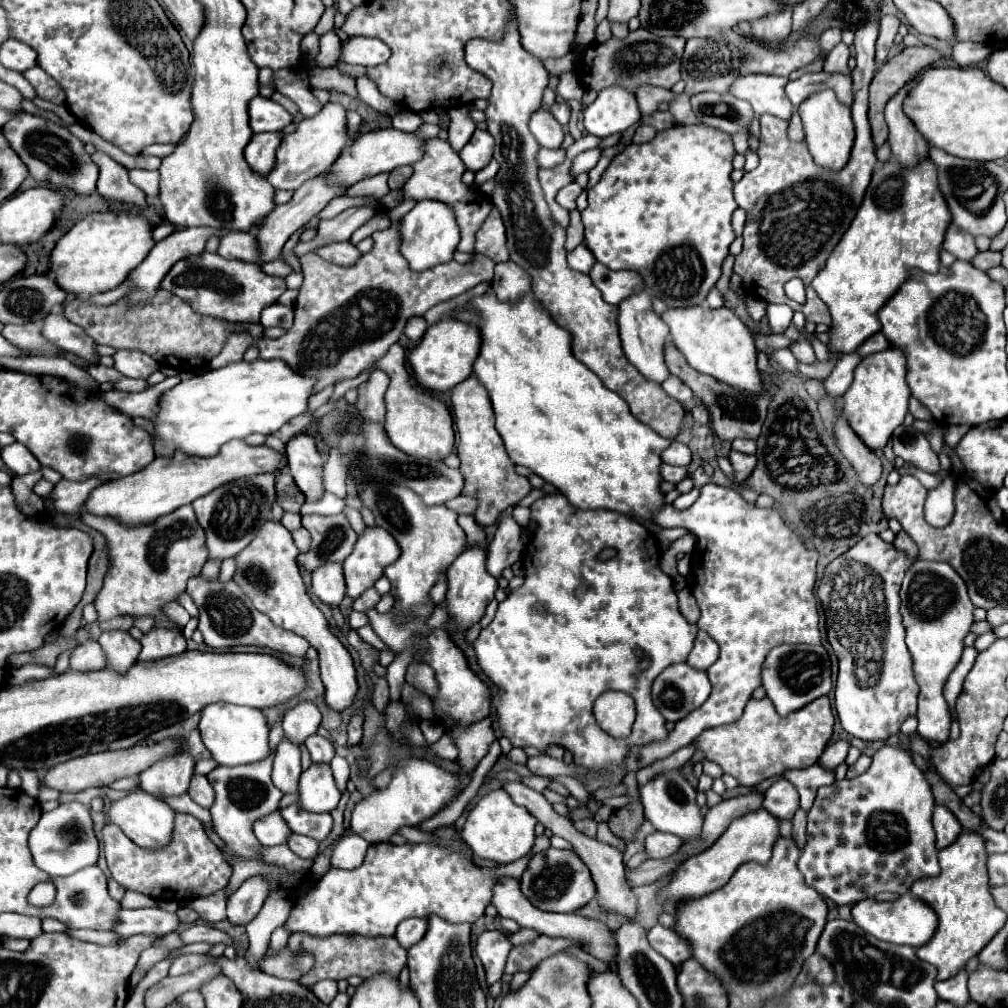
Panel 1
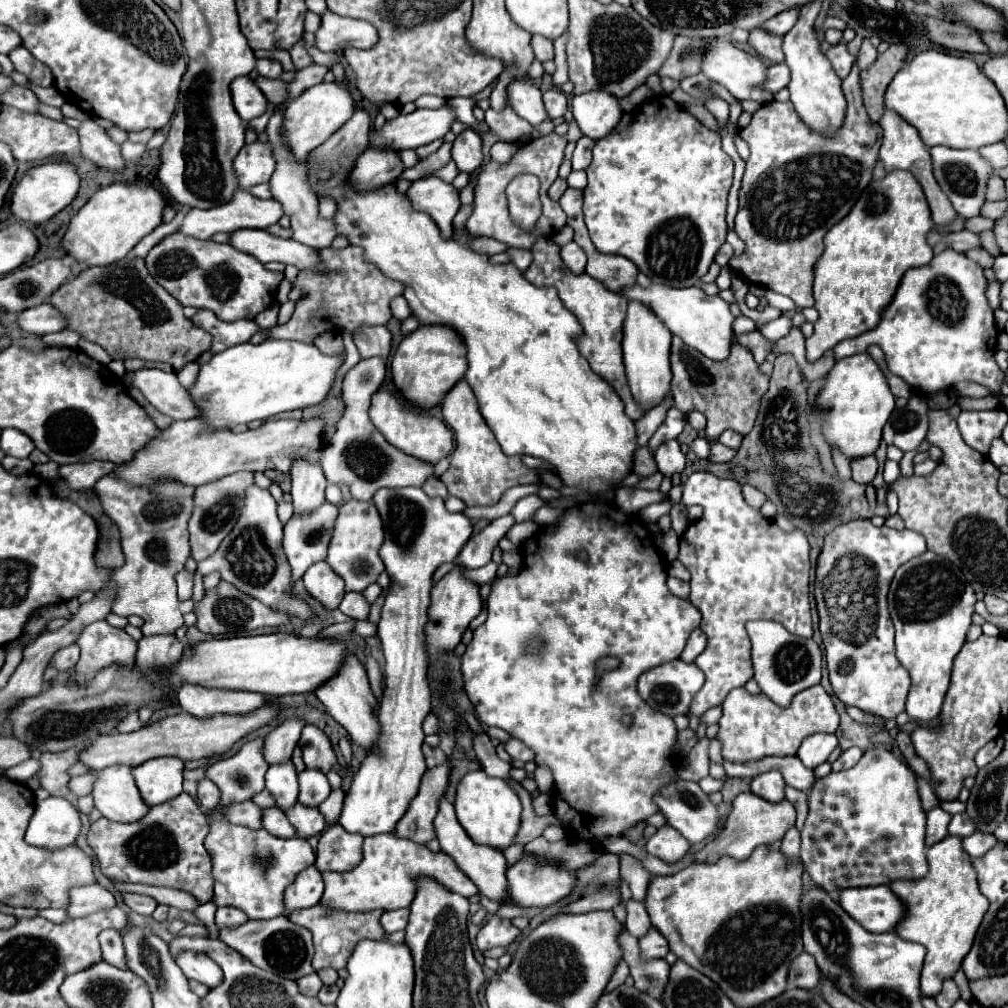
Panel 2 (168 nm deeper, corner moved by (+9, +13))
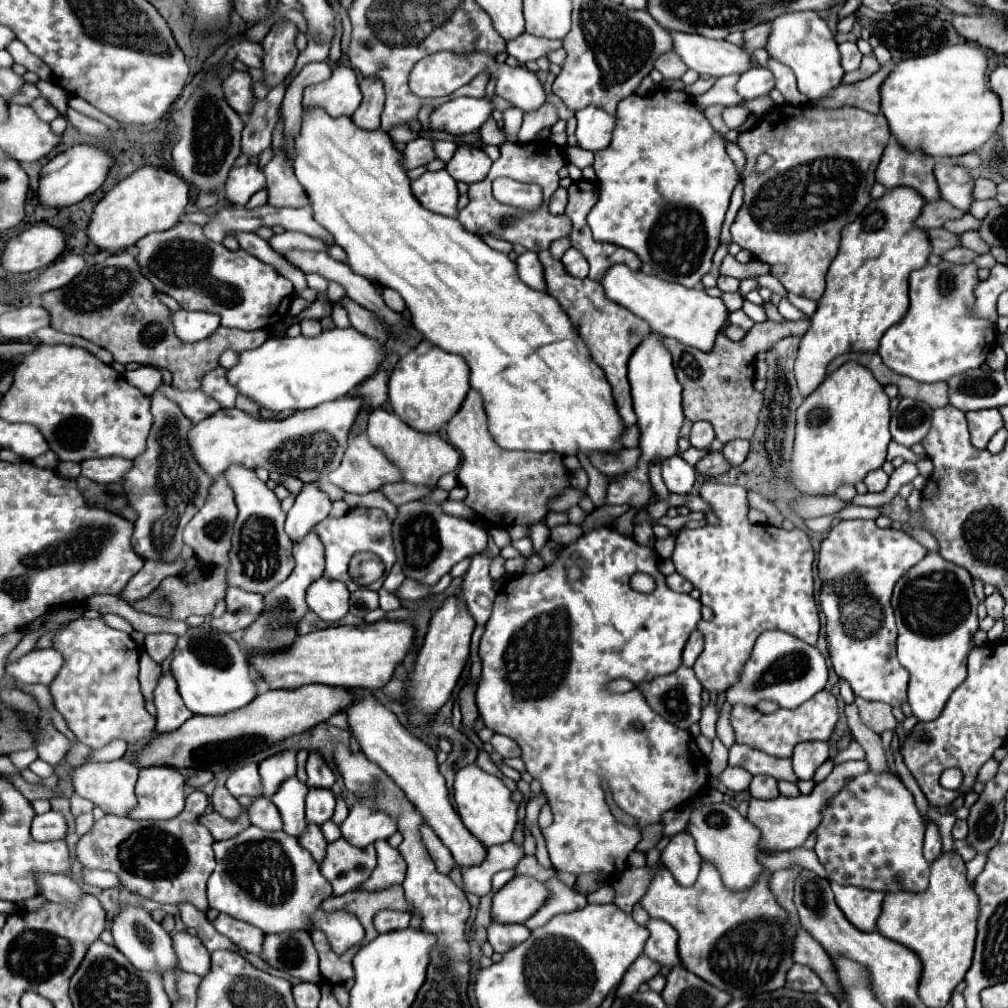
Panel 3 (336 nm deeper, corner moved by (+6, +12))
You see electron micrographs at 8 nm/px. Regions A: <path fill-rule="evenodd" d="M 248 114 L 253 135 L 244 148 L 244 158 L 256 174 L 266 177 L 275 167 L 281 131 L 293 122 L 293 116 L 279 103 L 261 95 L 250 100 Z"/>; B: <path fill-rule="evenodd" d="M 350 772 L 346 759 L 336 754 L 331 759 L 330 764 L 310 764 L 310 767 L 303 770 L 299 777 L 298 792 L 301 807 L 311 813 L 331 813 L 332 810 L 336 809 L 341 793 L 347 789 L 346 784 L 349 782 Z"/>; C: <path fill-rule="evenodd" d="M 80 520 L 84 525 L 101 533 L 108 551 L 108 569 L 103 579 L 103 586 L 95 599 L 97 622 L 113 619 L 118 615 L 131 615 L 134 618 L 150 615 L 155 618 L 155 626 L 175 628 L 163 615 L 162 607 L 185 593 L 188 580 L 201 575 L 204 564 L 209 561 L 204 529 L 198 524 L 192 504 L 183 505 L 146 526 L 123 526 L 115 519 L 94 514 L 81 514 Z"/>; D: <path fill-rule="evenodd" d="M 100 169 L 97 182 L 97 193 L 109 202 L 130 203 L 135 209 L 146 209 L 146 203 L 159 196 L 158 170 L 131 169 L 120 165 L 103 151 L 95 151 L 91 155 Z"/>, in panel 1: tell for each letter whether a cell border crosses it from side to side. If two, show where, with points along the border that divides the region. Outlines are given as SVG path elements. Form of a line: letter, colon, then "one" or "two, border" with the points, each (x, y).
A: two, border (280, 132), (278, 130), (271, 130), (253, 133)
B: two, border (330, 764), (333, 778), (341, 792)
C: one
D: two, border (129, 170), (128, 177), (148, 199)

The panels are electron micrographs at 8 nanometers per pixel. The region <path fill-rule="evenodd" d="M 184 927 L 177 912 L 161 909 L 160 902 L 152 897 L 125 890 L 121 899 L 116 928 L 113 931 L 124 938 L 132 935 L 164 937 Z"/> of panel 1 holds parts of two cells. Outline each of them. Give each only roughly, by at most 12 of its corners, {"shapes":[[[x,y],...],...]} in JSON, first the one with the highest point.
{"shapes":[[[125,890],[123,909],[156,907],[160,902],[152,897]],[[161,906],[123,909],[113,931],[164,937],[184,927]]]}

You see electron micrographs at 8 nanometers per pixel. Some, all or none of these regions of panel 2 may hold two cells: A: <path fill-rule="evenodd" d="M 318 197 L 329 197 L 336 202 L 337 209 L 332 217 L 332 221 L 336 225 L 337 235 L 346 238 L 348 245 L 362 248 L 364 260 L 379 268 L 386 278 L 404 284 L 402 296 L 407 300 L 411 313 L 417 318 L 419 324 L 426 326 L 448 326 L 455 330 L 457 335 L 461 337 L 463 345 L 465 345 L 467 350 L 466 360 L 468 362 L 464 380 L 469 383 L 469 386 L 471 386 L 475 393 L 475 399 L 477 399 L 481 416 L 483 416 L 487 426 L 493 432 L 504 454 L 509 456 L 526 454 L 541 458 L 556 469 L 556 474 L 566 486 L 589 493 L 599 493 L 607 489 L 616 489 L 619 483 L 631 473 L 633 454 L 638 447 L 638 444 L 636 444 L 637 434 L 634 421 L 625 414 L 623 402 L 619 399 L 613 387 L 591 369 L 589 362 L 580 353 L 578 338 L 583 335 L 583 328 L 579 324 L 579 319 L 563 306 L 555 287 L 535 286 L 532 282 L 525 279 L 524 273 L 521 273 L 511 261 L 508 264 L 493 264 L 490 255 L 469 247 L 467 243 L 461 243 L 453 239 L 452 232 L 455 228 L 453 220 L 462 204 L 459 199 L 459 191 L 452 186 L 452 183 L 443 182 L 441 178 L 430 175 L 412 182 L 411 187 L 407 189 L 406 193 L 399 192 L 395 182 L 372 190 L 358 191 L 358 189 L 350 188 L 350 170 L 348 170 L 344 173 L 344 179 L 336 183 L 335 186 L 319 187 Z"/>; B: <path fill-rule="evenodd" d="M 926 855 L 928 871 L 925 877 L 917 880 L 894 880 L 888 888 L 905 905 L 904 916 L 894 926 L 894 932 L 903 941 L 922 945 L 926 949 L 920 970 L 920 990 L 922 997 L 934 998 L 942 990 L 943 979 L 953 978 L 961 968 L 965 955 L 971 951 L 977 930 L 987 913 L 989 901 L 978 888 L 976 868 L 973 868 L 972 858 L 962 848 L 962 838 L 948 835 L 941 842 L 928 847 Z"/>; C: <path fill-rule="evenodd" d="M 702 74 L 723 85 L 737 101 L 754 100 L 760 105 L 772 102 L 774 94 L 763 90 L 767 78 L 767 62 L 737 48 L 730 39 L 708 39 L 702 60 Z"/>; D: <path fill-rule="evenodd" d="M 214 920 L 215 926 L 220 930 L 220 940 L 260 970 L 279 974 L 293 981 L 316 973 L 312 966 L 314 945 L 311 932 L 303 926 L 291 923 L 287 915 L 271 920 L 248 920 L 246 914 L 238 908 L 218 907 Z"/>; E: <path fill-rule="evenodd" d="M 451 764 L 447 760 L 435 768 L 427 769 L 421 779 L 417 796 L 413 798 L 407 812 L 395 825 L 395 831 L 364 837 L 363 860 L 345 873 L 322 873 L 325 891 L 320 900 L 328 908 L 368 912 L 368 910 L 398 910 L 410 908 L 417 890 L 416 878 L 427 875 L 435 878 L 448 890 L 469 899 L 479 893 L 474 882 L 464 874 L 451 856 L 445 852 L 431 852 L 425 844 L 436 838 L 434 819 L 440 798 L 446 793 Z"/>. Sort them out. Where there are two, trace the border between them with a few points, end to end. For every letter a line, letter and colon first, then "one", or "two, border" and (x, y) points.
A: two, border (406, 192), (408, 200), (415, 209), (426, 213), (444, 237), (452, 237)
B: one
C: one
D: two, border (248, 920), (240, 925), (225, 926), (220, 931)
E: two, border (393, 832), (405, 839), (424, 845)

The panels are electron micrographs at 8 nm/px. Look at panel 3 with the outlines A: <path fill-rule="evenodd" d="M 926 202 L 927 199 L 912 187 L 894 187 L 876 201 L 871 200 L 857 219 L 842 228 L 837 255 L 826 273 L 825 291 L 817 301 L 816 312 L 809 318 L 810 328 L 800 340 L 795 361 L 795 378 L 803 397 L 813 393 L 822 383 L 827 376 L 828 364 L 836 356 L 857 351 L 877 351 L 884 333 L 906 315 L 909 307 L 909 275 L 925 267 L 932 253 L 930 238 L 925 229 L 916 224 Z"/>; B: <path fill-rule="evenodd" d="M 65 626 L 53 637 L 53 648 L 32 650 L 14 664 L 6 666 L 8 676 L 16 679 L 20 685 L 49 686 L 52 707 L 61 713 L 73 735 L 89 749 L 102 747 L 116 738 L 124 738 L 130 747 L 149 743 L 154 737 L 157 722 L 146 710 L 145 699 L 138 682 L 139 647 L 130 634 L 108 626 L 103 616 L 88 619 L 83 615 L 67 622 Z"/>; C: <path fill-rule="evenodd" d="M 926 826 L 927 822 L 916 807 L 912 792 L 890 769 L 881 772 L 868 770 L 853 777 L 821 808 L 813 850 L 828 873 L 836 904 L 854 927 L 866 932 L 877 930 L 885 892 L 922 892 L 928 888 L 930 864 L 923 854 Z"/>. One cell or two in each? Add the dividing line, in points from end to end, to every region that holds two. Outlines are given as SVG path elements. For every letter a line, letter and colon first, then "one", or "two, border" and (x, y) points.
A: one
B: two, border (52, 648), (57, 650), (62, 656), (63, 665), (49, 686)
C: two, border (831, 883), (837, 882), (845, 885), (862, 886), (884, 892)

